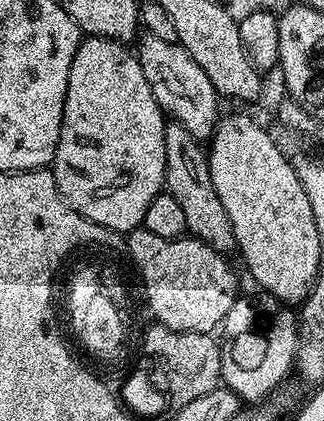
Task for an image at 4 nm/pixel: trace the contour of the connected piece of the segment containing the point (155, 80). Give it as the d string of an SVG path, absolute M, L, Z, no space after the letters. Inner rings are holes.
M143 32L137 38L137 45L136 56L144 71L144 79L148 79L148 87L152 87L152 95L163 114L183 125L198 142L209 142L214 135L214 127L220 120L220 95L214 90L212 79L204 75L200 63L193 61L185 47L177 41L156 39L156 35Z

